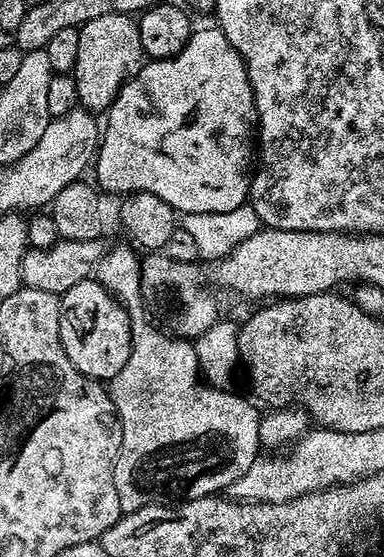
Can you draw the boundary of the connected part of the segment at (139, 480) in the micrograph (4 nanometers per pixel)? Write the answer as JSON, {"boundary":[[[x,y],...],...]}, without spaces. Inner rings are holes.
{"boundary":[[[125,246],[126,247],[114,247],[111,251],[109,248],[109,250],[103,254],[102,260],[98,262],[96,268],[98,284],[109,294],[113,295],[130,315],[131,345],[130,352],[128,353],[128,361],[124,361],[124,369],[120,369],[120,373],[116,373],[116,377],[108,387],[110,397],[114,400],[114,410],[122,426],[120,449],[114,459],[114,480],[116,481],[116,493],[120,493],[120,505],[122,506],[123,512],[135,511],[141,507],[148,506],[149,503],[164,503],[167,505],[187,503],[188,501],[199,499],[205,495],[216,495],[225,492],[237,479],[244,477],[244,473],[248,473],[248,469],[260,455],[260,444],[258,441],[260,411],[257,411],[248,400],[241,399],[238,395],[233,395],[233,390],[214,387],[202,378],[202,370],[198,364],[198,353],[193,342],[179,339],[167,333],[165,330],[162,330],[163,332],[157,331],[157,329],[150,324],[152,315],[146,306],[145,299],[142,297],[142,286],[140,285],[140,273],[142,272],[140,255],[133,246]]]}

